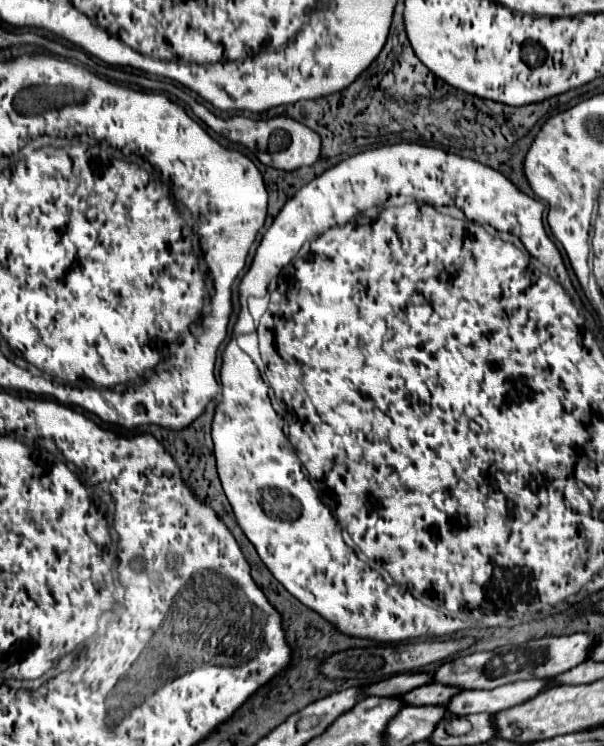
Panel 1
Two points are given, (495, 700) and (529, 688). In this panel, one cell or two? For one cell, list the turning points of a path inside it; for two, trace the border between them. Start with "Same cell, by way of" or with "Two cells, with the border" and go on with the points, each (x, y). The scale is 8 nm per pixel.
Same cell, by way of (511, 699)

